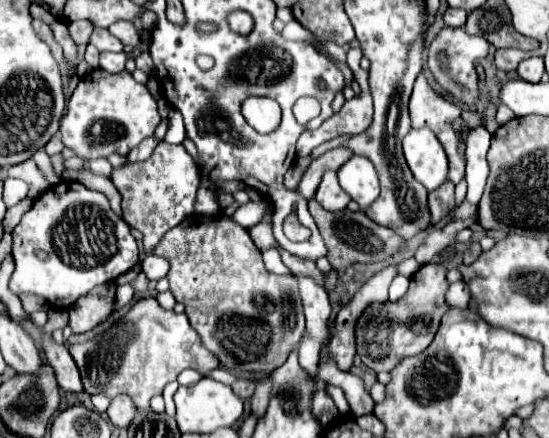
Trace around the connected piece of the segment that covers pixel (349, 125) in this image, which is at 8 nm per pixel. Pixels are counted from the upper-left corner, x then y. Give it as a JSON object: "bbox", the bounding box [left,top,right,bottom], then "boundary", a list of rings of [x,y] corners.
{"bbox":[297,46,374,156],"boundary":[[[361,46],[351,48],[347,52],[347,58],[349,58],[351,72],[361,86],[361,94],[347,100],[335,116],[325,120],[325,124],[321,124],[321,128],[305,130],[301,134],[301,138],[297,140],[297,156],[309,156],[315,146],[319,146],[327,140],[333,140],[343,134],[359,134],[370,126],[374,113],[373,98],[371,90],[369,90],[368,71],[361,70],[361,66],[359,66],[359,62],[363,58]]]}

